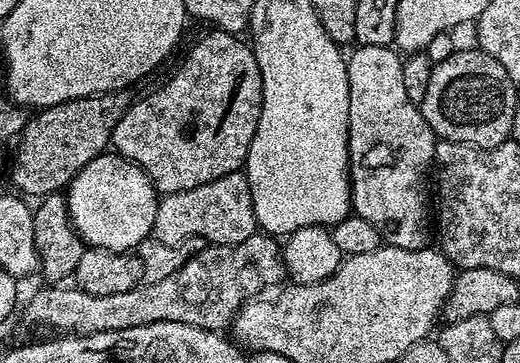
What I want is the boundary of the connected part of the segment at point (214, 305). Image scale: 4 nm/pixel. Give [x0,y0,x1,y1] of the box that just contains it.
[27,232,285,336]

